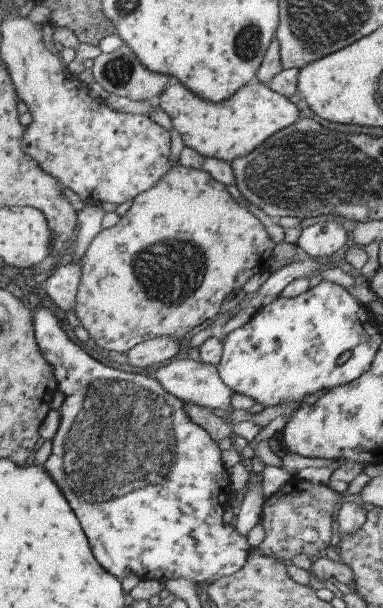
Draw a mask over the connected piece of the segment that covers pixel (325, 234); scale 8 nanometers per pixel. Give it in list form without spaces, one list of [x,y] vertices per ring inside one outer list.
[[[328,220],[312,224],[301,230],[296,245],[306,256],[328,258],[342,249],[346,242],[346,232],[338,220]]]

